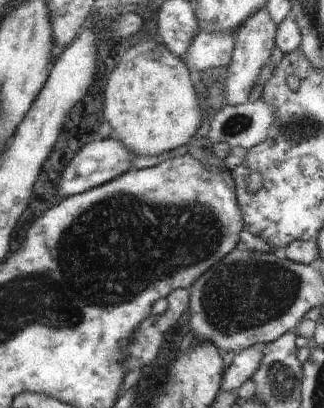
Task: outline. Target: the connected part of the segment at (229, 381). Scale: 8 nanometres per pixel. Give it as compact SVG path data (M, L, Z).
M252 346L238 352L231 365L225 368L220 391L237 391L238 387L253 377L261 365L261 359L263 359L263 353Z

